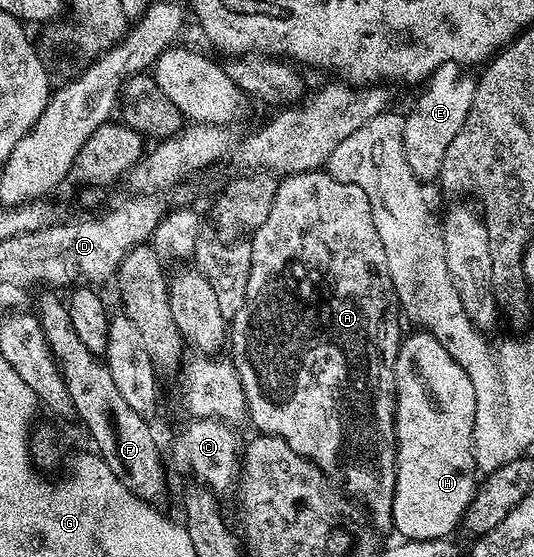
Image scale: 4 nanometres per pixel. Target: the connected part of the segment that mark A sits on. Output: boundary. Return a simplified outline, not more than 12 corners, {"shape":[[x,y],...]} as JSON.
{"shape":[[287,174],[228,350],[253,429],[394,525],[372,204]]}

